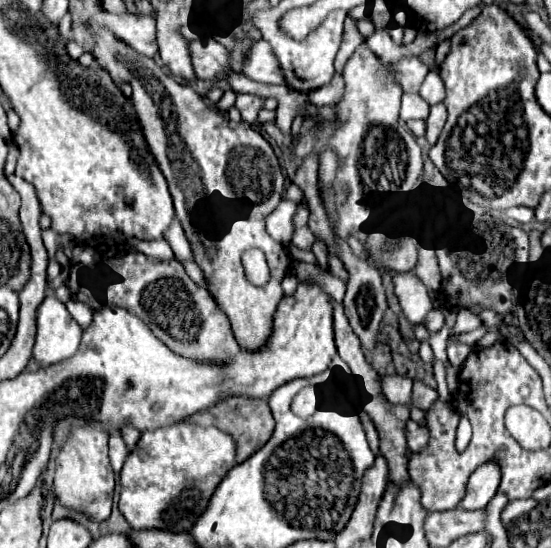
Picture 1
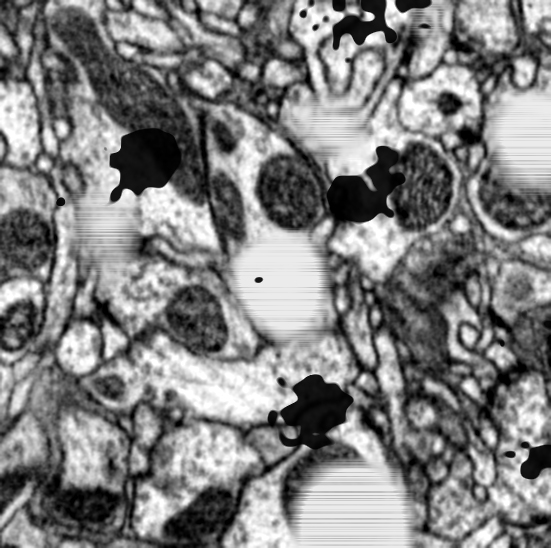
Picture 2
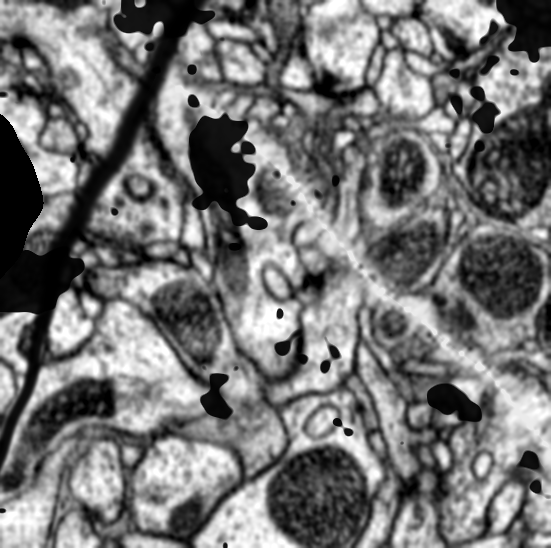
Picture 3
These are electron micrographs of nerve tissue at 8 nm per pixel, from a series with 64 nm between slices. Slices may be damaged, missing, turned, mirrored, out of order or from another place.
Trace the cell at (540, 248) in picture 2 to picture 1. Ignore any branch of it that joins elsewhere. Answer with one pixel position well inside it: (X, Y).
(523, 215)

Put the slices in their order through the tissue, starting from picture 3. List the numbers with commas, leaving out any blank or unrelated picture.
3, 1, 2

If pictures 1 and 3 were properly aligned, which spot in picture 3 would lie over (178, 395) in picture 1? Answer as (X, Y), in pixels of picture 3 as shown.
(189, 403)

